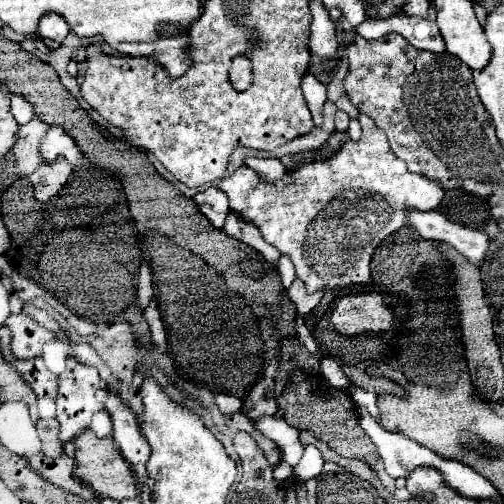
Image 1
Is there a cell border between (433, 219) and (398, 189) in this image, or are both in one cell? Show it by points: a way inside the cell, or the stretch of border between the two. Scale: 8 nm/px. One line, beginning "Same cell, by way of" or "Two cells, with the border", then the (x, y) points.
Two cells, with the border (406, 225), (406, 211), (408, 211), (409, 208), (418, 208), (420, 211), (440, 209)

